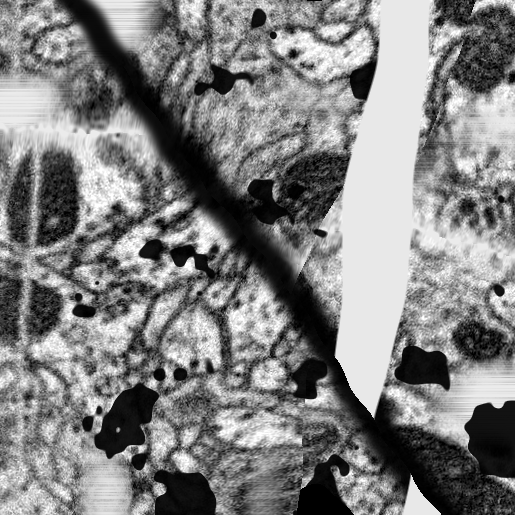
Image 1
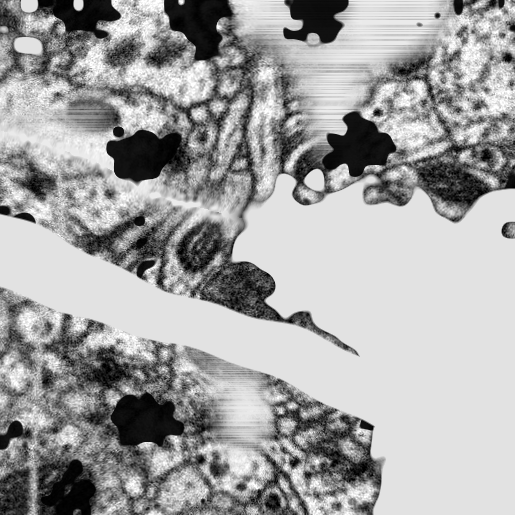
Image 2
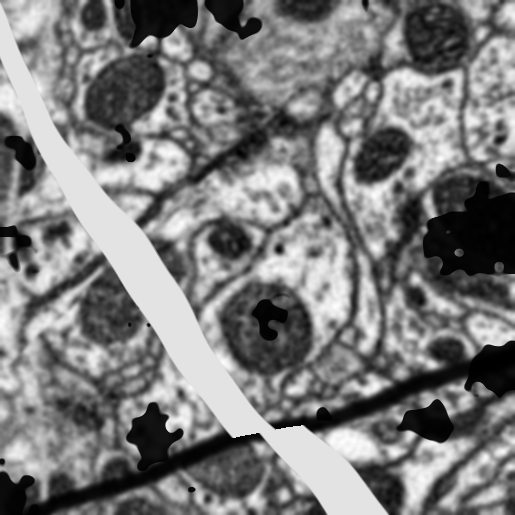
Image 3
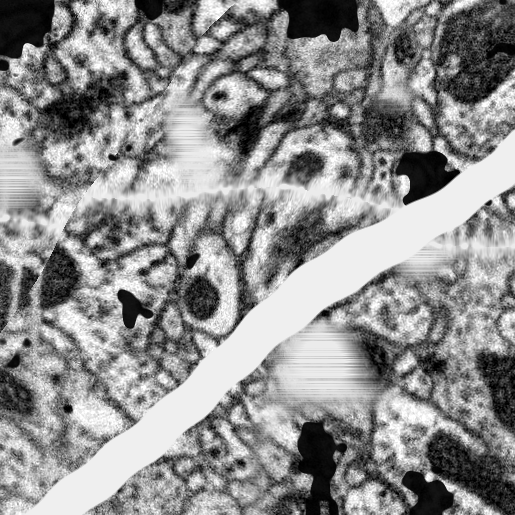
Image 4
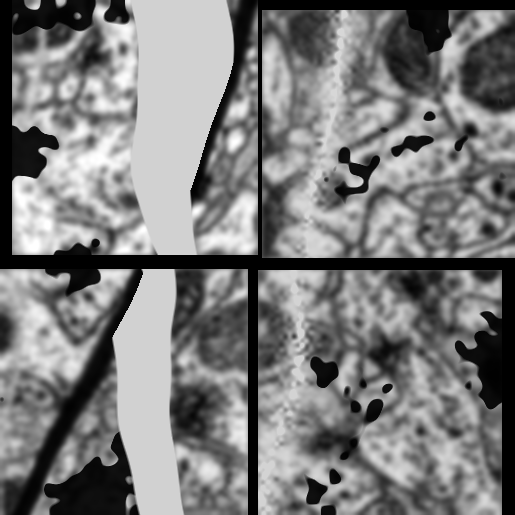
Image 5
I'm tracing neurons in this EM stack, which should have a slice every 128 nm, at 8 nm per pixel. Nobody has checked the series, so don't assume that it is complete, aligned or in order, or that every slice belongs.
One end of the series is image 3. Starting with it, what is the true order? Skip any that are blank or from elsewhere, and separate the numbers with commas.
3, 2, 5, 4, 1

